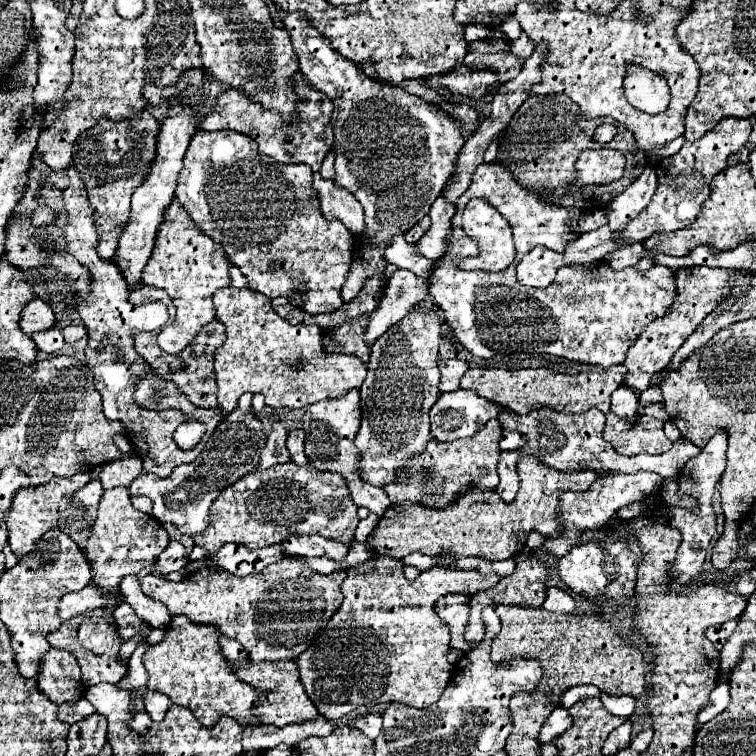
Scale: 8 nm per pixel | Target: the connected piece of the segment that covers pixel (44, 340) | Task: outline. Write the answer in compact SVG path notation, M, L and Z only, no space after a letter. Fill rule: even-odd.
M51 327L41 333L33 333L31 339L39 347L39 351L57 351L63 345L63 335L59 327Z

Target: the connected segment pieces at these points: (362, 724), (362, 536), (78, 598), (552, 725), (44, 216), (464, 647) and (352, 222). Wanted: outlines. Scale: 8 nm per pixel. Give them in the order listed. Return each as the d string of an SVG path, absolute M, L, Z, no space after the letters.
M367 713L365 717L357 719L357 723L353 727L361 729L369 739L377 739L377 735L381 731L381 717L375 713Z
M369 513L367 519L361 519L359 525L357 525L357 529L355 529L355 541L361 541L363 543L373 533L377 521L379 521L379 517L373 515L373 513Z
M87 585L83 591L77 591L77 593L65 593L61 599L59 599L59 617L61 621L67 621L75 615L83 615L83 613L89 613L97 607L101 607L105 601L103 601L103 591L97 589L95 585Z
M557 707L557 709L551 713L551 717L547 717L545 723L541 725L541 731L539 731L541 743L549 743L553 737L557 737L559 733L563 733L567 727L569 727L567 709L565 709L565 707Z
M37 207L33 211L33 225L45 227L45 225L49 225L53 221L55 221L55 215L53 215L53 211L49 207Z
M445 595L437 601L437 613L451 629L451 645L455 649L461 649L463 653L473 649L463 637L463 631L469 621L469 609L469 597L465 595Z
M315 173L315 189L321 199L321 211L329 219L339 219L353 235L365 233L361 203L343 187L337 187L331 179L323 179Z

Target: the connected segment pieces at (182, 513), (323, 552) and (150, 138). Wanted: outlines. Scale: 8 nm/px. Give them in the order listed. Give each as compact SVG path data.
M245 393L240 397L237 409L221 419L219 427L207 439L197 461L177 465L165 479L153 473L141 473L131 483L131 495L145 495L153 501L151 515L157 521L173 523L183 535L195 535L205 531L205 525L209 525L211 519L209 505L219 497L225 487L233 485L237 479L255 469L261 455L261 445L265 445L265 433L253 413L252 397L251 393Z
M301 535L301 537L289 537L283 543L285 553L289 555L319 555L319 557L329 557L335 561L343 561L349 547L341 545L333 539L325 539L321 535Z
M141 109L131 113L125 121L113 121L103 115L97 125L81 133L81 137L73 143L73 165L85 183L85 193L93 207L93 221L101 237L99 241L117 243L117 233L121 233L121 229L129 223L131 195L143 185L155 163L157 135L157 119L147 109Z

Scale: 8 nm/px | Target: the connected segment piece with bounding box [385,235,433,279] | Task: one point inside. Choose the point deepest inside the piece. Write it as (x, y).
(402, 254)

